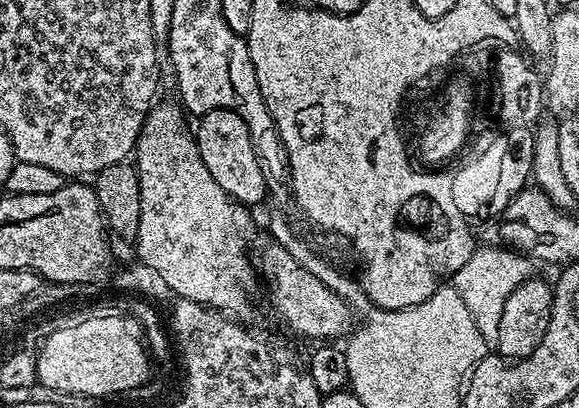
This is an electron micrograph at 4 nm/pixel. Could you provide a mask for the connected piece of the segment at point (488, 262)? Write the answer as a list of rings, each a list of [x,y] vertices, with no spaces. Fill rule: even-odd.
[[[489,246],[476,247],[469,260],[461,266],[451,279],[451,285],[461,296],[469,311],[469,316],[477,326],[477,330],[484,337],[489,350],[495,350],[500,342],[500,320],[505,300],[509,293],[519,287],[527,278],[532,277],[532,261],[528,255],[513,248],[491,248]]]

